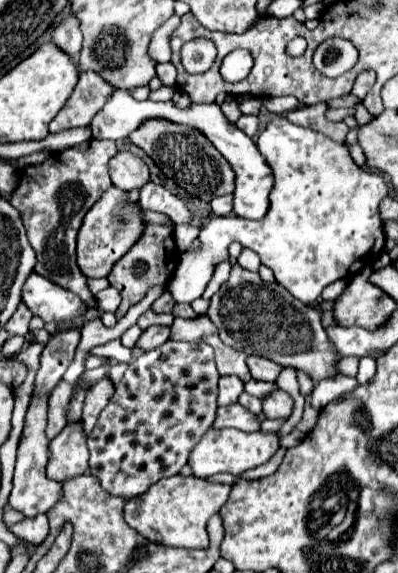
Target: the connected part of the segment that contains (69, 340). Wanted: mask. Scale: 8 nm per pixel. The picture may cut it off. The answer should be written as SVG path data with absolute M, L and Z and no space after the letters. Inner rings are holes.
M78 329L64 331L50 339L50 343L44 347L40 355L40 369L36 373L32 397L42 397L52 393L52 387L56 387L56 383L62 379L64 371L72 363L78 341L80 341Z

